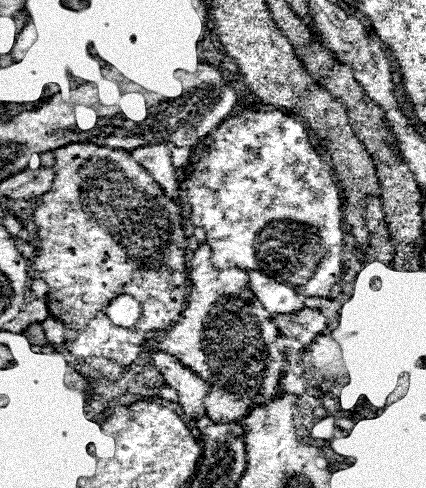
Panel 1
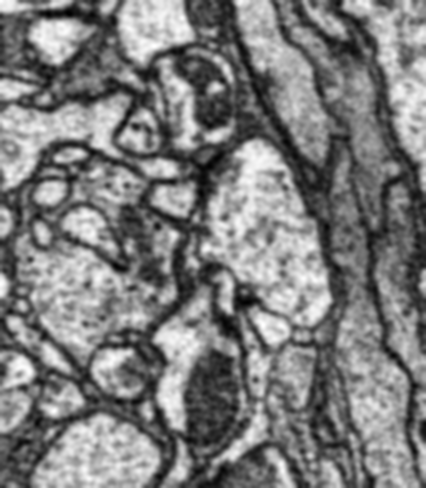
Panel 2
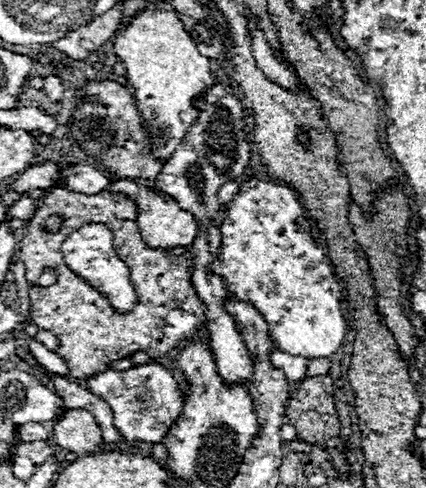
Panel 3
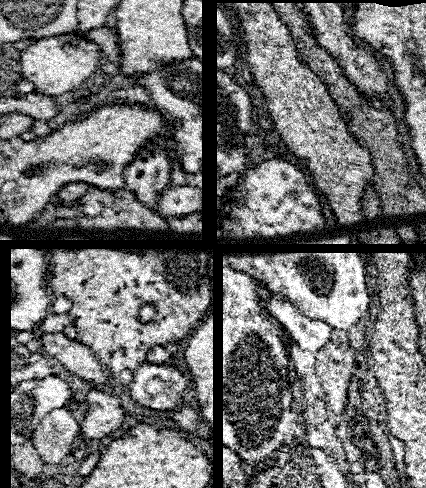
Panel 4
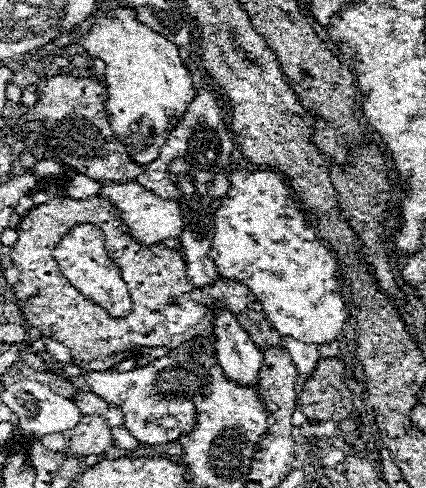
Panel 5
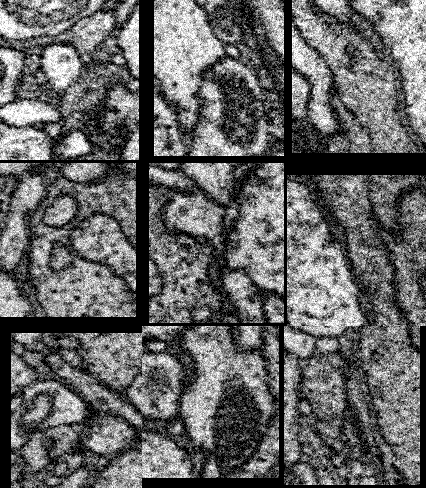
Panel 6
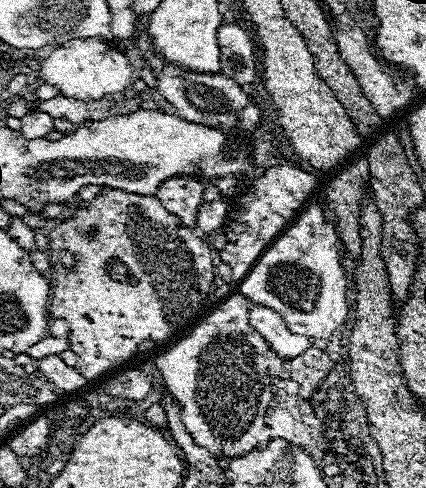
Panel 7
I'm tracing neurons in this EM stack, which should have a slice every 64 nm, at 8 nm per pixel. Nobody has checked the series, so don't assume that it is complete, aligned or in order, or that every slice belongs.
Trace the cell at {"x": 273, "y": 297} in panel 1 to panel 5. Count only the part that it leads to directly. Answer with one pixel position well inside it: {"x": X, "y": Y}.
{"x": 305, "y": 355}

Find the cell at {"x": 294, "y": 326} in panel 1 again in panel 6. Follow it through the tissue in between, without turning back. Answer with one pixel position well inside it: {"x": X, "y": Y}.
{"x": 323, "y": 383}

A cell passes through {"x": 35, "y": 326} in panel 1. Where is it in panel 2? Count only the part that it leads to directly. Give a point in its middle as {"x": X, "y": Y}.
{"x": 37, "y": 343}

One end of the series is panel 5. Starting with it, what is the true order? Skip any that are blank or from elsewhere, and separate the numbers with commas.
5, 3, 6, 2, 4, 7, 1

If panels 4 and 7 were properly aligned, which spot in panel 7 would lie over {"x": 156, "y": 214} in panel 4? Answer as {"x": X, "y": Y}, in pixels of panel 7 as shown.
{"x": 184, "y": 224}

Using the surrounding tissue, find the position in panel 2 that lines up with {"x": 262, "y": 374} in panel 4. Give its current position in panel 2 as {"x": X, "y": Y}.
{"x": 222, "y": 366}

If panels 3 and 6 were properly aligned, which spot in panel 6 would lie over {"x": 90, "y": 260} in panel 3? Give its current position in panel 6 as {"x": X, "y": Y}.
{"x": 99, "y": 247}

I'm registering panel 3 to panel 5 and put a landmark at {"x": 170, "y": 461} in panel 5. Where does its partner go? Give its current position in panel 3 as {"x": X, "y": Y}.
{"x": 155, "y": 464}

